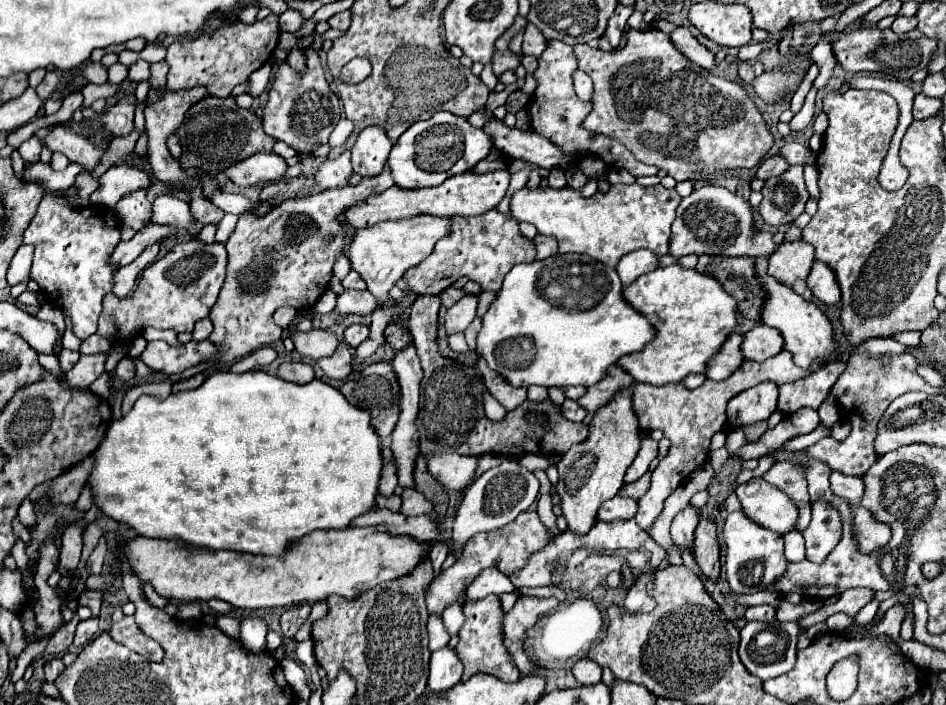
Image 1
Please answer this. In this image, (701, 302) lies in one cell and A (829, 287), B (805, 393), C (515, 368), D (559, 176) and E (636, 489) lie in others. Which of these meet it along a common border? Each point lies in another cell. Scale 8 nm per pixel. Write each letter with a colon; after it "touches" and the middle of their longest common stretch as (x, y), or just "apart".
A: apart
B: apart
C: touches (645, 318)
D: apart
E: apart

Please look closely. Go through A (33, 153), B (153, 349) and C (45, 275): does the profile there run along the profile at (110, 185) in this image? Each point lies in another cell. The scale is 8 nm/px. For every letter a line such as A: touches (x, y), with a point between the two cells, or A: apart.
A: apart
B: apart
C: touches (100, 205)

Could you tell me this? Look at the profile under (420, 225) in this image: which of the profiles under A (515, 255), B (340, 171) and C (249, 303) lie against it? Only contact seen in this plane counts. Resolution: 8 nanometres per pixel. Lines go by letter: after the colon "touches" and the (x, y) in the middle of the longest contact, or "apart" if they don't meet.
A: touches (432, 250)
B: apart
C: touches (348, 243)

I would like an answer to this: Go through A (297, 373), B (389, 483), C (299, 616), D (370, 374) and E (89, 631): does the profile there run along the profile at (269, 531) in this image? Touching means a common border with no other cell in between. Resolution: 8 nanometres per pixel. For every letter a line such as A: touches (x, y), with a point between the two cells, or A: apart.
A: touches (293, 381)
B: touches (380, 478)
C: apart
D: touches (361, 410)
E: apart

